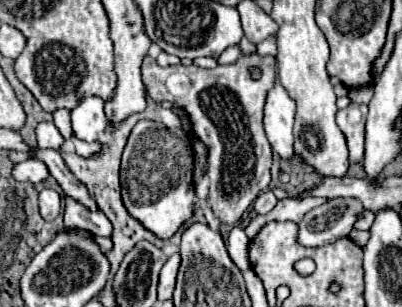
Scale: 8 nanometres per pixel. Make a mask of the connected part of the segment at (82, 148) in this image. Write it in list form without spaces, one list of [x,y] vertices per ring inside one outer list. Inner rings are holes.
[[[74,134],[71,137],[71,141],[75,145],[77,154],[82,157],[90,157],[91,155],[95,155],[95,153],[99,153],[103,147],[98,141],[91,144],[81,141]]]

